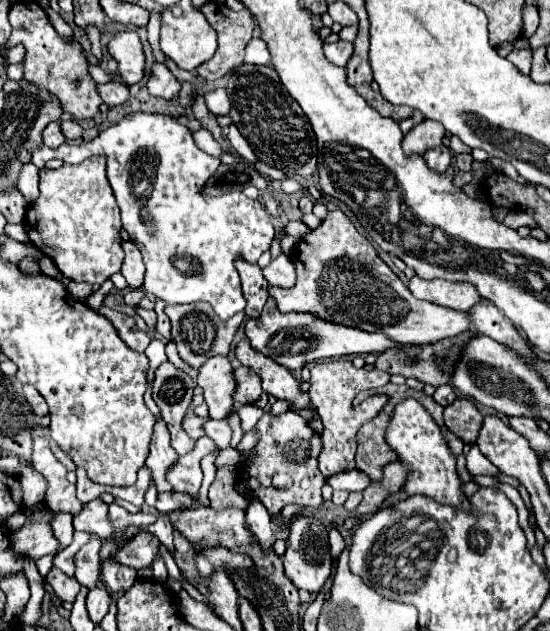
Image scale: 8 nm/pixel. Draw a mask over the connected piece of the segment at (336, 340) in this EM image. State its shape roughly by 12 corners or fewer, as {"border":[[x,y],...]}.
{"border":[[273,298],[245,324],[255,350],[289,370],[381,354],[387,336],[281,314]]}

